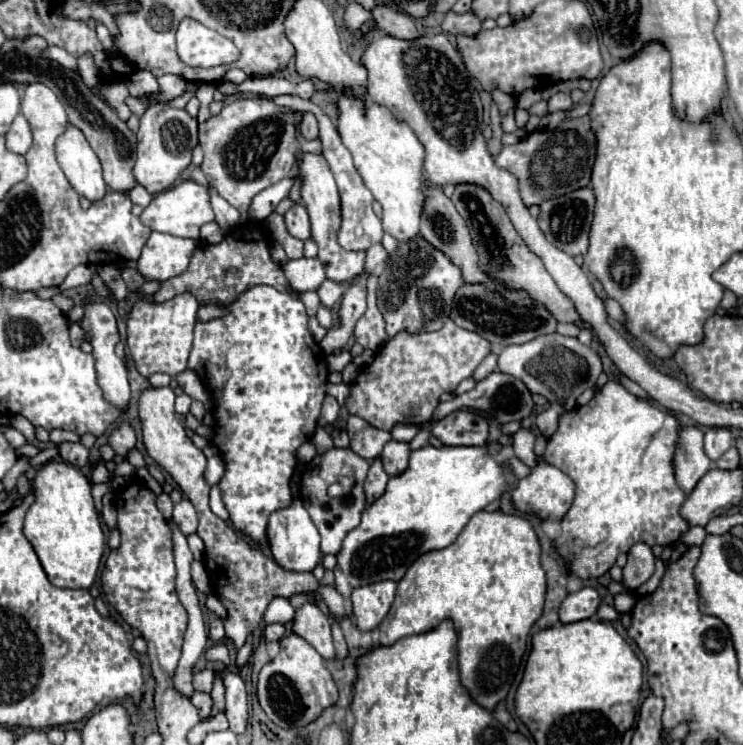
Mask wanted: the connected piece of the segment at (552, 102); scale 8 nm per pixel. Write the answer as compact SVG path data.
M555 93L547 103L549 103L549 111L569 111L573 107L569 93Z

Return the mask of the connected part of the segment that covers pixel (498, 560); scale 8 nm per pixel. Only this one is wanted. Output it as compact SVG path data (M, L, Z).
M479 511L471 517L459 537L445 549L429 551L421 555L405 573L405 577L397 583L395 601L379 625L381 645L389 647L395 641L431 631L441 621L449 619L457 631L457 649L459 649L459 679L467 693L479 703L483 709L493 711L499 701L503 701L509 693L513 677L519 669L521 657L525 653L527 635L533 623L543 613L547 579L545 571L539 563L541 547L535 537L533 527L515 515L503 515L499 511L487 513Z

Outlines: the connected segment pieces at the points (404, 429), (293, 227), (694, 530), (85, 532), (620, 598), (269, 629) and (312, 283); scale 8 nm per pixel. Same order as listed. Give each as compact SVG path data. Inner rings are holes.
M395 425L395 429L391 431L391 435L393 435L393 439L395 441L403 441L403 443L409 443L413 437L415 437L415 433L417 433L419 429L415 427L415 425Z
M299 201L295 203L295 207L291 207L287 213L285 213L285 225L287 225L287 231L301 239L301 241L307 241L311 239L311 227L309 227L309 215L307 215L307 209L305 205Z
M697 525L697 527L691 527L687 533L683 533L677 543L683 543L683 545L687 545L687 547L693 547L693 545L699 547L699 545L705 541L705 537L707 537L705 529Z
M53 459L37 469L33 487L35 501L27 509L23 533L33 545L49 581L55 587L89 589L105 549L105 535L99 515L95 513L87 477L75 465Z
M619 593L619 595L615 595L615 609L617 609L619 613L629 613L629 611L633 609L633 603L635 603L635 599L633 599L633 595L629 595L629 593Z
M273 623L273 625L265 627L267 641L279 641L283 635L285 635L285 625L281 625L281 623Z
M307 257L293 259L283 269L289 285L299 293L317 291L319 285L325 281L325 271L319 259L307 259Z

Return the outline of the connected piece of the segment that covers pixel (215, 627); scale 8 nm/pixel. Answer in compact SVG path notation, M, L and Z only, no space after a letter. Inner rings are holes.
M213 619L213 621L209 623L209 637L211 637L211 641L223 641L223 639L225 639L223 619Z

